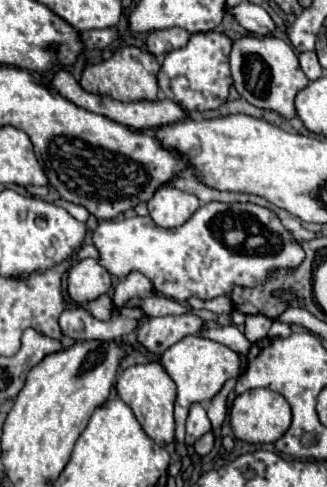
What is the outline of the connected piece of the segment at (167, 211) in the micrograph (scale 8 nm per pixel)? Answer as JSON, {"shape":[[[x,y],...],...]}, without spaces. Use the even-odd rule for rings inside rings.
{"shape":[[[162,186],[156,190],[152,200],[148,200],[150,218],[162,228],[182,226],[196,210],[200,202],[194,194],[182,192],[174,186]]]}

